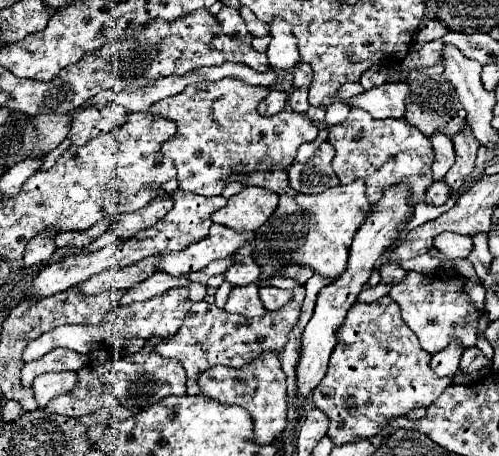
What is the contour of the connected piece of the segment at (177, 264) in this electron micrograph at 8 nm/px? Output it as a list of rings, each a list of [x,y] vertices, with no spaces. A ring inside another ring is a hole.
[[[211,225],[211,231],[201,241],[191,243],[179,253],[159,255],[155,273],[187,275],[207,267],[211,261],[231,257],[245,241],[251,241],[253,233],[235,233],[225,225]]]

